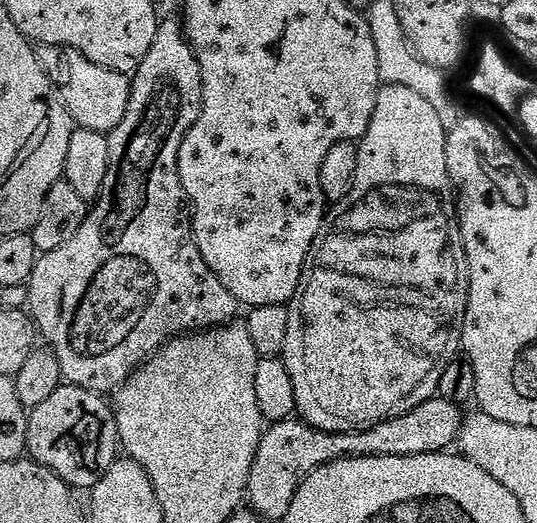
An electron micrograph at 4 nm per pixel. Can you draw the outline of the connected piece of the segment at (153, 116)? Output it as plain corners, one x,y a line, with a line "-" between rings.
162,20
158,24
155,43
151,43
151,51
147,51
143,63
137,68
136,73
132,74
131,84
133,90
127,107
127,115
123,119
123,123
119,123
119,127
108,134
111,159
107,167
107,179
103,179
103,191
97,196
95,204
90,208
89,218
83,223
83,227
79,227
75,239
63,243
63,247
59,247
59,251
51,251
38,256
37,266
27,286
29,290
27,312
37,324
37,332
43,338
44,344
59,359
59,371
62,378
68,384
77,385
81,389
102,395
109,395
120,389
121,384
135,370
141,368
161,346
166,345
174,337
215,329
218,325
227,325
238,316
237,309
239,310
239,302
235,299
235,295
231,295
231,291
227,291
227,287
223,287
223,283
219,283
215,271
211,271
211,267
207,267
207,263
199,251
197,241
193,237
191,209
187,204
185,189
181,186
179,151
183,147
183,139
191,131
191,127
201,114
203,87
201,86
201,64
188,37
185,36
185,26
180,20

